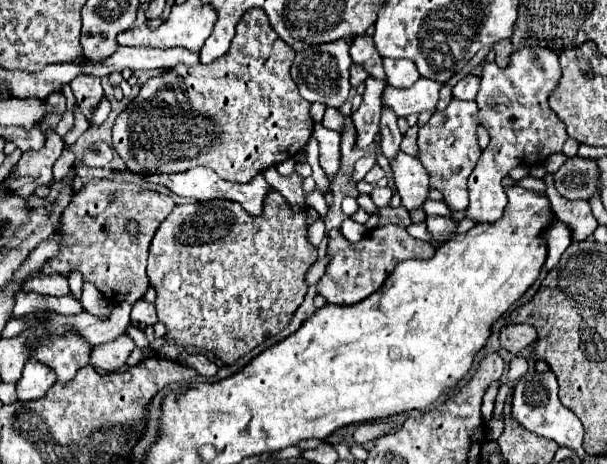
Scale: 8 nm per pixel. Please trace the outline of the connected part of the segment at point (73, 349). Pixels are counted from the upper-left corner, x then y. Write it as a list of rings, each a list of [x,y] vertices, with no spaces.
[[[71,334],[39,344],[31,356],[33,360],[53,368],[57,372],[57,380],[65,384],[75,376],[77,370],[89,364],[89,352],[91,346],[79,334]]]

